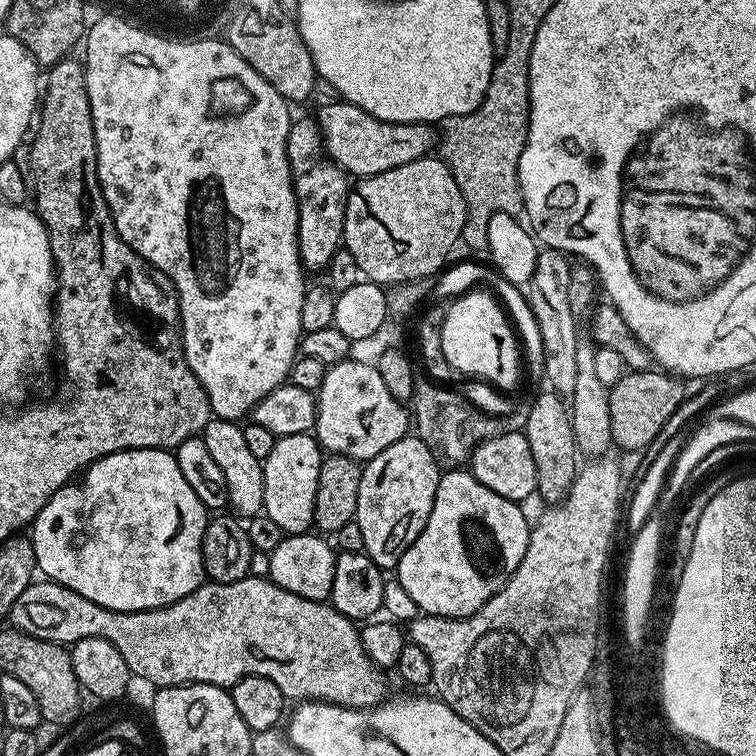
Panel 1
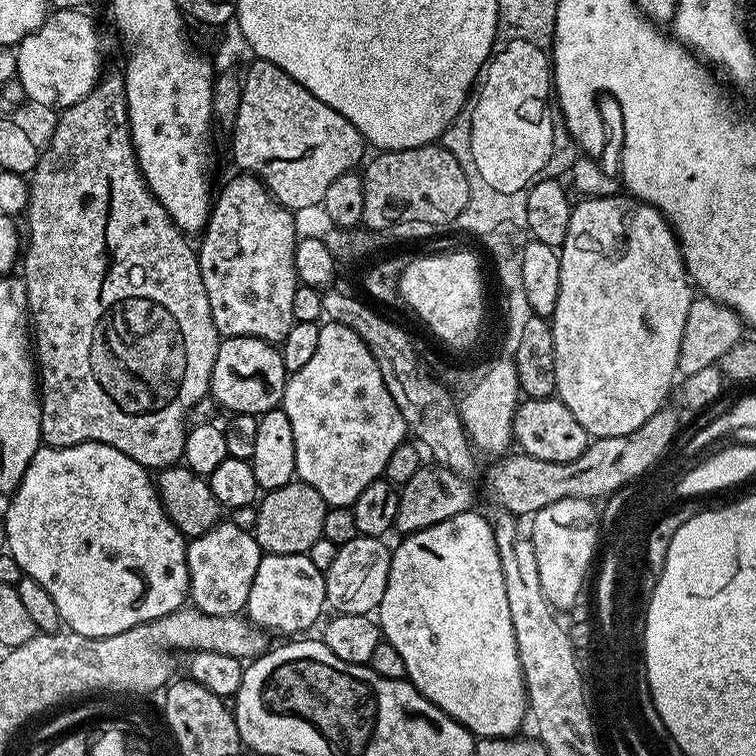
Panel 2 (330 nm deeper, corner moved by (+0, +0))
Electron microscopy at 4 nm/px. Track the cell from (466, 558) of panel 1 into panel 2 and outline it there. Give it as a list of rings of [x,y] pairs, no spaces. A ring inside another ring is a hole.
[[[469,510],[458,514],[454,518],[446,518],[442,522],[438,522],[434,526],[430,526],[426,530],[421,532],[414,532],[403,537],[404,540],[397,548],[394,548],[392,552],[392,561],[390,562],[390,574],[388,575],[388,581],[386,582],[386,594],[382,594],[382,602],[378,609],[378,623],[383,636],[383,639],[390,646],[394,646],[394,650],[398,650],[398,654],[402,654],[402,662],[406,662],[406,679],[408,683],[412,684],[420,693],[428,699],[430,702],[434,702],[434,706],[438,706],[444,711],[447,716],[454,718],[460,723],[461,726],[467,728],[473,736],[477,738],[512,738],[517,735],[516,731],[520,728],[520,723],[523,722],[524,716],[526,720],[526,709],[528,708],[528,697],[524,691],[524,672],[520,669],[520,661],[516,659],[516,639],[514,638],[514,626],[510,622],[510,602],[506,602],[506,582],[502,578],[502,562],[498,558],[498,546],[496,545],[496,539],[494,538],[494,530],[490,526],[487,515],[476,513],[476,510]],[[416,612],[421,612],[424,615],[424,620],[428,624],[432,624],[436,620],[436,628],[440,633],[435,636],[432,632],[416,632]]]

